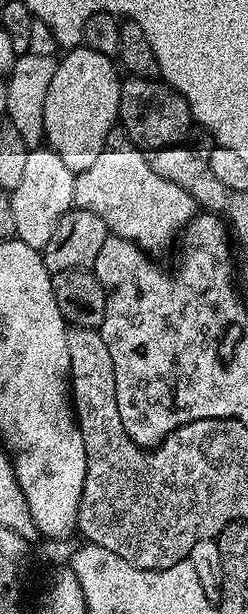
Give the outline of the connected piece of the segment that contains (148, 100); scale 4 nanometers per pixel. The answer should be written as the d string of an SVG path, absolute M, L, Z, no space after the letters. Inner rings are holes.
M136 75L124 78L119 85L118 126L128 139L140 149L154 153L161 147L173 147L184 142L183 139L193 128L191 110L181 93L158 78L142 79Z

